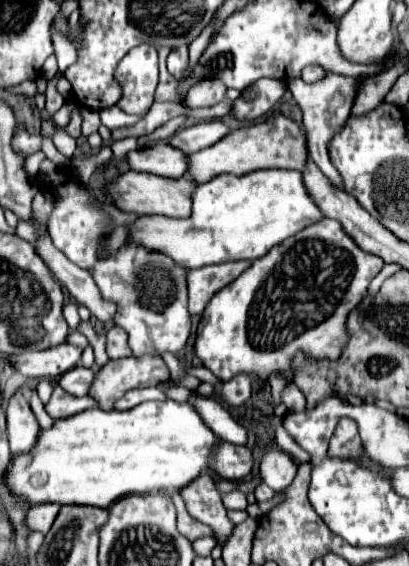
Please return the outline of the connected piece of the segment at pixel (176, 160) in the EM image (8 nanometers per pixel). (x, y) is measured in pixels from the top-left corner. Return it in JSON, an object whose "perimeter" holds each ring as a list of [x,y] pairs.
{"perimeter":[[[158,141],[140,151],[130,151],[126,155],[126,163],[132,171],[144,171],[170,179],[180,179],[188,171],[186,155],[178,149],[172,149],[166,141]]]}

